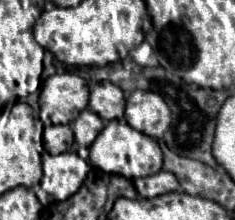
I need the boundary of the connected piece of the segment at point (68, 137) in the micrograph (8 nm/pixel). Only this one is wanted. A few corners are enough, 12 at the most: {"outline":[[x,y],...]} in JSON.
{"outline":[[70,126],[44,128],[44,148],[66,152],[74,144]]}

